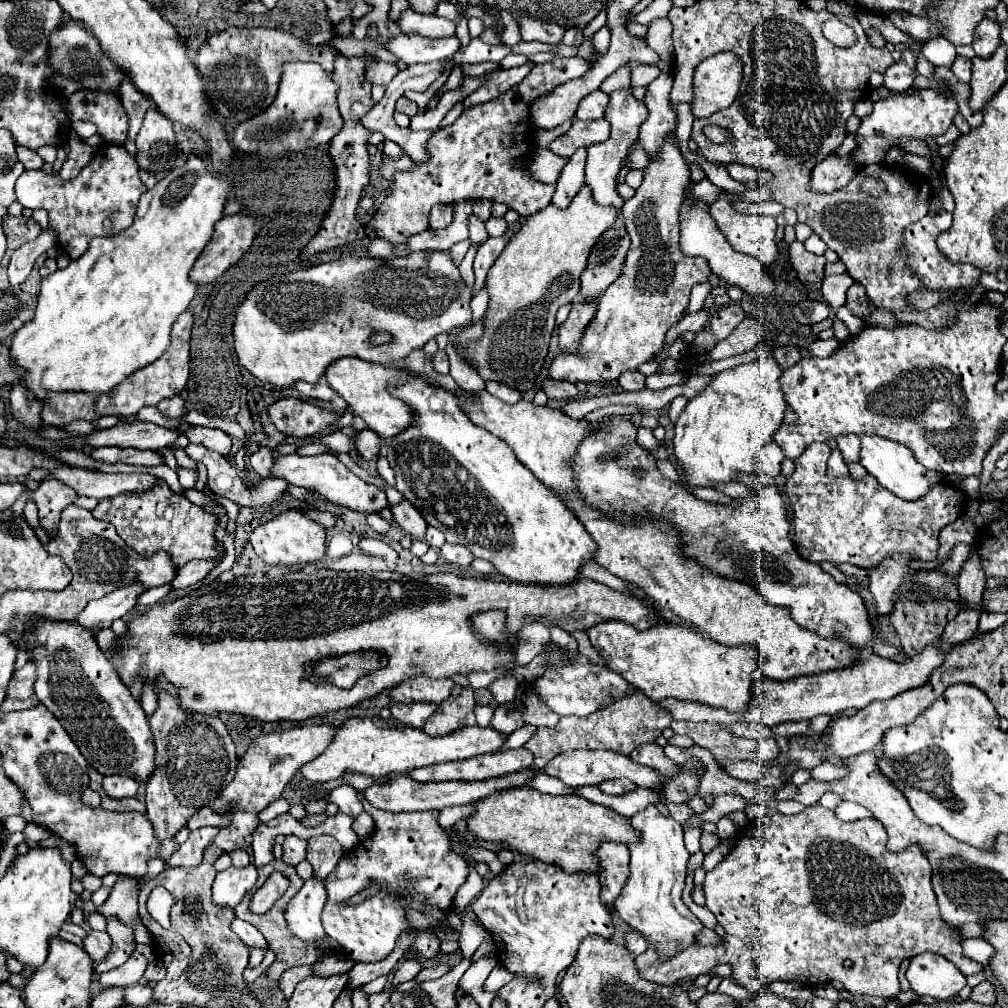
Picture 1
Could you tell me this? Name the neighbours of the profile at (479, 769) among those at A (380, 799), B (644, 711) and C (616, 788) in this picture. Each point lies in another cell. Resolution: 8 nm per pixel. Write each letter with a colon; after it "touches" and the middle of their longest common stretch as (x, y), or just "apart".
A: touches (463, 780)
B: touches (530, 752)
C: apart

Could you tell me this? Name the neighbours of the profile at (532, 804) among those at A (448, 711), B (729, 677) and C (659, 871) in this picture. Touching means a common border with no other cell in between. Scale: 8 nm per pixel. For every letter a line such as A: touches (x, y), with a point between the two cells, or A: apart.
A: apart
B: apart
C: touches (634, 830)

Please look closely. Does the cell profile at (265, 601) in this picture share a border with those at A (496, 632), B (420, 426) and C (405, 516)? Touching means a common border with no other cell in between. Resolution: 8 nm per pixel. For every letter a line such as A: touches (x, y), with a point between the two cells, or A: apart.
A: touches (483, 636)
B: touches (539, 584)
C: apart

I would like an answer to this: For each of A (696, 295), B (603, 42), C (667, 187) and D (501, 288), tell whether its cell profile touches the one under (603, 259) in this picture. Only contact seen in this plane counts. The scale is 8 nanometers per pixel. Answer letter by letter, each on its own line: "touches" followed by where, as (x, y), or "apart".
A: apart
B: apart
C: touches (624, 258)
D: touches (588, 258)

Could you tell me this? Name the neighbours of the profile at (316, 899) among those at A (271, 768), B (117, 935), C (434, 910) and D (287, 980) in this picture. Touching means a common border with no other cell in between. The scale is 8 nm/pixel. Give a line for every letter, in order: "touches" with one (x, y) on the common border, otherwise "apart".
A: apart
B: apart
C: touches (320, 917)
D: apart

